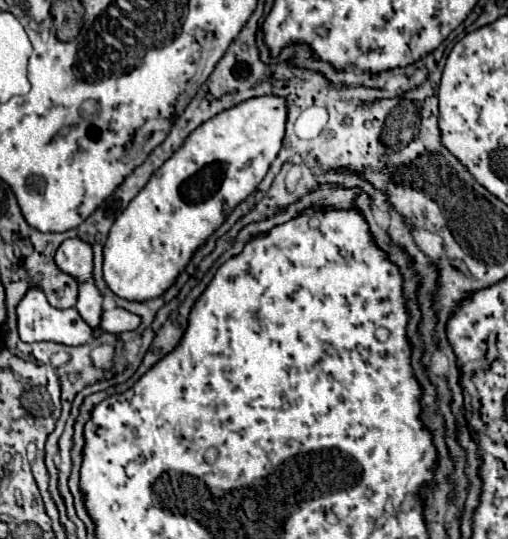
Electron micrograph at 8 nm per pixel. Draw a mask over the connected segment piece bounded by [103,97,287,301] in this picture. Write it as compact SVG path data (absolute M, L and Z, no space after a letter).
M257 97L199 125L113 223L103 247L107 287L127 301L161 297L193 253L263 181L281 149L285 119L287 107L281 97Z

